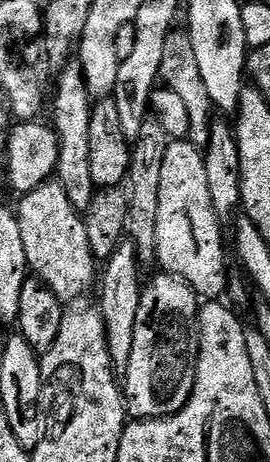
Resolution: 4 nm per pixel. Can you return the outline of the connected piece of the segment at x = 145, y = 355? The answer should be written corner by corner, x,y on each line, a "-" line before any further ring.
159,273
152,283
143,288
141,306
137,308
137,325
133,325
133,353
121,390
125,396
127,414
132,420
167,419
176,415
189,401
195,388
195,370
199,360
199,309
201,300
188,283
175,275

